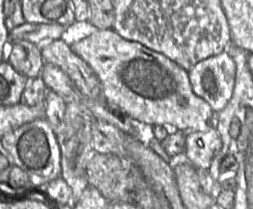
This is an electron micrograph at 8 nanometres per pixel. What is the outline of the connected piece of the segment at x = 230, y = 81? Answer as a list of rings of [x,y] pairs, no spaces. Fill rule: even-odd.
[[[224,50],[217,55],[199,61],[188,71],[188,77],[193,92],[205,100],[217,114],[232,97],[236,79],[236,64],[228,51]]]

